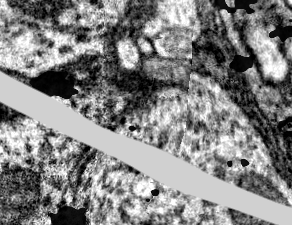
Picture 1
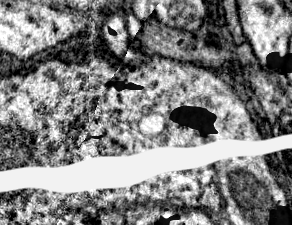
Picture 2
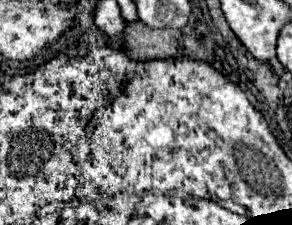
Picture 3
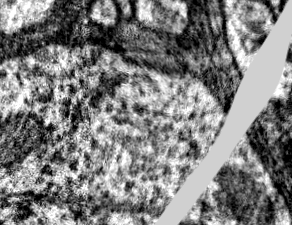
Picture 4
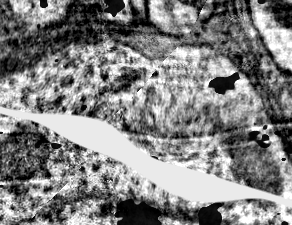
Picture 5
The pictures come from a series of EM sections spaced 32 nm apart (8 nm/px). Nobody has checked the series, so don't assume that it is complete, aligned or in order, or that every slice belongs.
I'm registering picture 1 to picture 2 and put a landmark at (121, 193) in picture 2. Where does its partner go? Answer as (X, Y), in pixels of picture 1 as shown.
(101, 223)

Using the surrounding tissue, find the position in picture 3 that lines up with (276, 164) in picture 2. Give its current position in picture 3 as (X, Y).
(282, 137)

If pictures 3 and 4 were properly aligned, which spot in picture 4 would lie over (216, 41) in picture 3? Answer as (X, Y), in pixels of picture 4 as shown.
(215, 61)

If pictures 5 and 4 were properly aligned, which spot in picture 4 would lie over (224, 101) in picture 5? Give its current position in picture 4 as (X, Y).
(199, 125)

